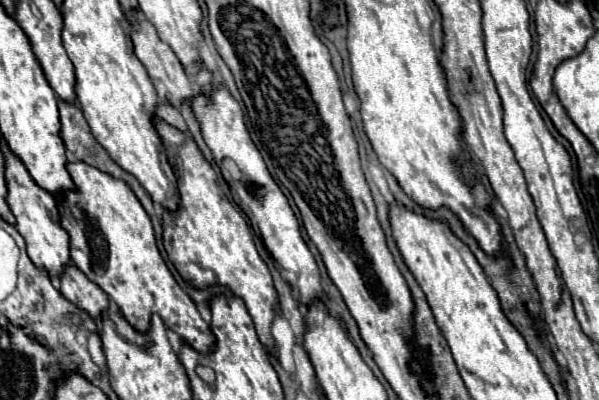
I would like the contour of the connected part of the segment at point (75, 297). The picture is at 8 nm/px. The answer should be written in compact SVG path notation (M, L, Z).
M74 265L66 267L60 279L60 293L94 321L98 321L110 305L108 295L96 283L90 283Z

